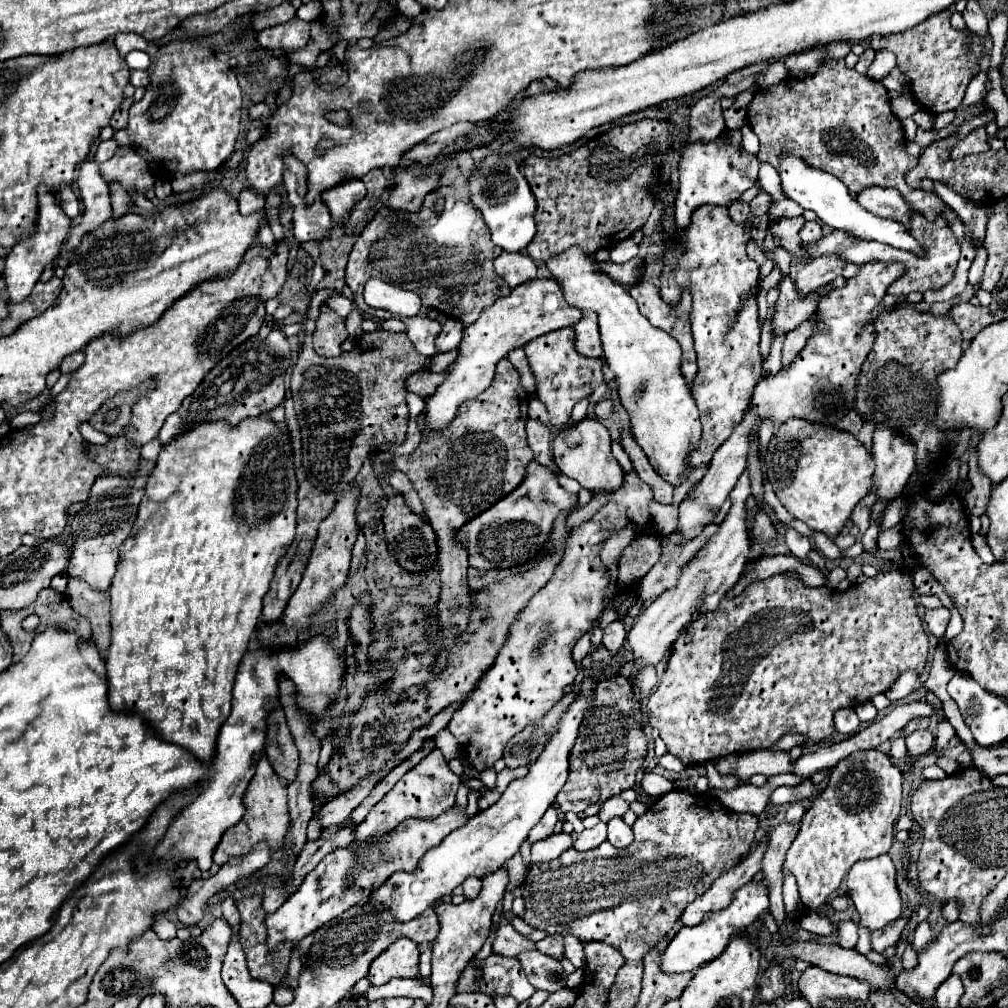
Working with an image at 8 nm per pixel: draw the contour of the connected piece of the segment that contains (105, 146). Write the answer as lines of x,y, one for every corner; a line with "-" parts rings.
111,138
111,140
105,140
105,142
101,142
101,144
99,144
99,148
97,148
97,154
95,154
95,160
101,164
101,162
109,160
109,158
111,158
111,154
115,154
115,150
119,150
119,144
117,144
117,140
115,140
115,138

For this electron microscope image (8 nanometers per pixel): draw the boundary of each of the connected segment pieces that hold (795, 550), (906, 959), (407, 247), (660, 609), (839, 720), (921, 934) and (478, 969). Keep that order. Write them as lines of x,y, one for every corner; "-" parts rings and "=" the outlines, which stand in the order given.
791,530
791,548
789,548
789,550
791,550
791,554
797,556
799,560
805,560
813,548
811,548
809,538
801,536
797,530
=
911,942
907,943
905,952
902,955
902,963
903,968
906,970
912,970
918,964
917,954
913,950
=
457,152
453,154
453,162
443,166
439,176
439,194
445,196
445,208
439,216
431,212
433,202
437,200
435,190
425,196
419,212
397,212
393,208
377,210
373,220
359,234
345,268
345,282
355,294
357,308
371,318
389,320
385,318
385,310
371,308
363,300
363,286
369,278
379,278
399,288
413,290
423,298
423,308
419,314
413,318
403,318
403,324
407,328
407,338
413,342
419,354
425,356
437,354
433,338
441,330
439,324
427,318
427,308
435,308
447,318
453,316
463,324
469,324
475,322
481,310
491,306
495,298
511,292
493,268
493,260
503,250
493,246
489,228
469,200
467,178
473,168
475,160
471,158
471,152
=
743,472
729,496
733,506
727,518
723,520
723,524
719,526
719,532
711,536
707,544
695,554
695,558
683,568
677,586
663,592
649,606
645,606
643,612
637,616
635,624
627,632
627,640
633,652
633,670
631,670
629,682
633,682
643,672
643,668
657,666
663,660
663,654
669,652
671,644
677,640
681,630
689,624
691,616
697,614
699,610
703,612
715,610
719,606
719,600
727,594
729,588
735,586
735,582
743,574
747,554
749,554
749,528
745,524
745,500
749,494
751,494
749,474
=
843,708
835,714
835,728
843,734
853,734
859,728
859,718
853,708
=
927,922
919,924
917,930
915,930
915,934
913,934
913,946
915,946
917,950
923,950
923,948
927,948
927,946
931,944
931,940
933,940
931,926
929,926
=
491,954
485,960
473,958
457,980
457,992
483,992
491,998
513,996
517,1002
525,1002
535,988
525,978
521,962
517,958
505,958

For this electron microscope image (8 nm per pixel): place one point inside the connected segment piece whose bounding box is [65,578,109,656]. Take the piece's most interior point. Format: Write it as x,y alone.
91,604

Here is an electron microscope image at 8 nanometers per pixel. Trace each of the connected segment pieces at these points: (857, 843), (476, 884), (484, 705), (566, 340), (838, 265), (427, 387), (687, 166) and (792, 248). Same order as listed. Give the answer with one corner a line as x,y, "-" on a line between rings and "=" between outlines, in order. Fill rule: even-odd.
859,750
831,770
825,788
815,794
811,808
807,808
801,830
783,862
783,872
793,872
797,878
807,908
823,906
857,860
875,858
891,848
893,828
901,812
901,784
901,770
881,750
=
465,878
465,882
461,884
463,890
465,890
465,898
475,898
481,890
481,880
479,878
=
635,472
625,474
623,486
609,494
609,498
611,500
593,518
571,530
567,548
553,572
553,578
531,598
531,602
527,602
525,610
517,614
493,666
485,670
475,690
453,714
447,726
461,744
469,768
475,772
495,766
495,762
503,756
505,744
525,726
541,722
541,718
565,694
565,688
573,684
577,668
573,664
571,650
601,614
601,598
609,584
609,570
599,558
603,540
611,530
619,530
623,526
653,532
647,510
647,504
653,500
653,492
637,478
=
565,328
557,334
545,334
545,338
535,338
529,346
523,346
529,366
537,376
537,398
547,406
553,426
563,426
569,422
573,406
593,394
597,386
605,382
603,378
603,358
585,358
575,350
575,330
=
823,254
821,258
807,262
797,274
799,294
807,296
807,294
815,292
819,286
835,280
837,276
841,276
845,264
847,262
841,262
841,258
837,258
837,254
=
421,370
421,372
415,372
407,378
407,390
415,392
419,396
427,396
441,382
443,382
443,374
431,374
431,372
=
739,130
729,132
729,140
727,142
721,144
721,142
713,140
709,144
695,142
695,144
683,146
681,162
679,162
679,190
677,190
677,198
675,198
675,204
673,204
673,210
675,210
675,214
673,214
673,218
675,218
675,232
673,234
675,236
665,236
661,240
663,252
661,252
659,262
663,266
671,266
673,268
681,260
683,246
679,242
679,236
689,228
691,214
697,208
707,206
707,204
713,204
713,206
729,204
731,200
739,198
745,190
749,190
755,184
761,162
753,154
747,154
747,152
739,154
741,132
=
797,216
797,218
781,218
775,224
771,224
773,236
779,242
779,246
785,248
797,260
803,260
803,254
805,254
803,244
801,244
801,238
799,238
799,230
803,228
803,224
805,224
805,218
803,216

